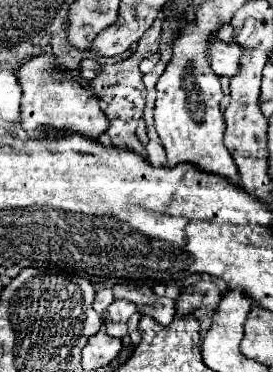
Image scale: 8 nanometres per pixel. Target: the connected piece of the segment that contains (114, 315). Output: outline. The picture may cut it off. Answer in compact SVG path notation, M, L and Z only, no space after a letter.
M113 301L105 311L103 311L103 321L107 323L107 321L123 321L123 323L127 323L127 319L135 313L137 309L135 309L135 305L133 303L129 303L129 301Z

